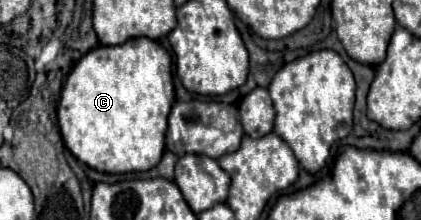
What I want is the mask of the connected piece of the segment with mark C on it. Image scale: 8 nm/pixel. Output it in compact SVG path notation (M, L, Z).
M149 38L127 40L121 46L99 46L87 52L67 76L59 100L59 130L69 152L93 170L107 174L145 172L159 164L165 150L165 132L171 106L175 102L171 58Z

